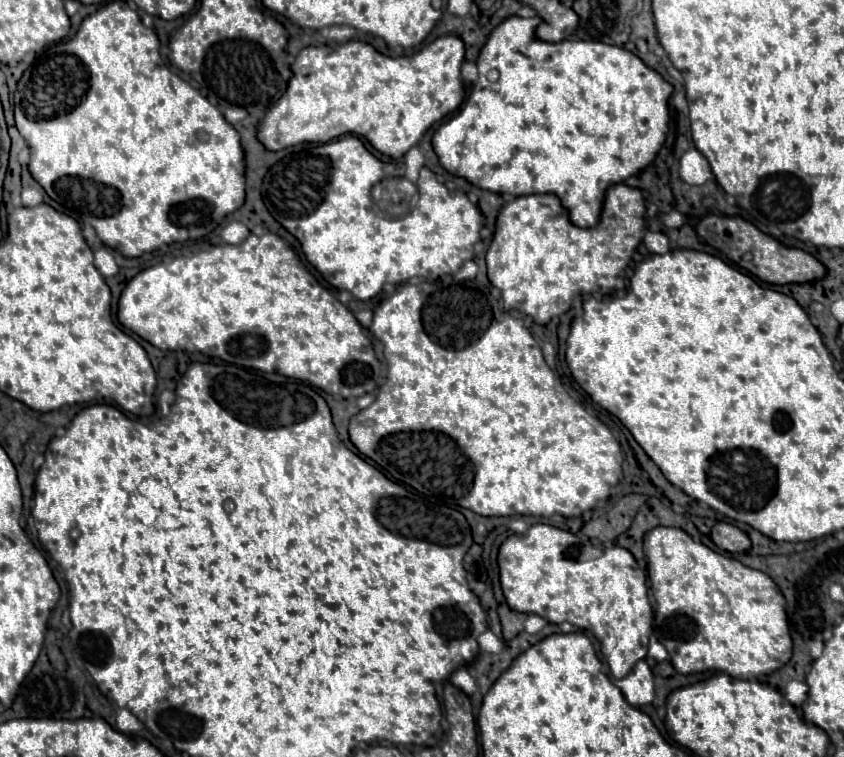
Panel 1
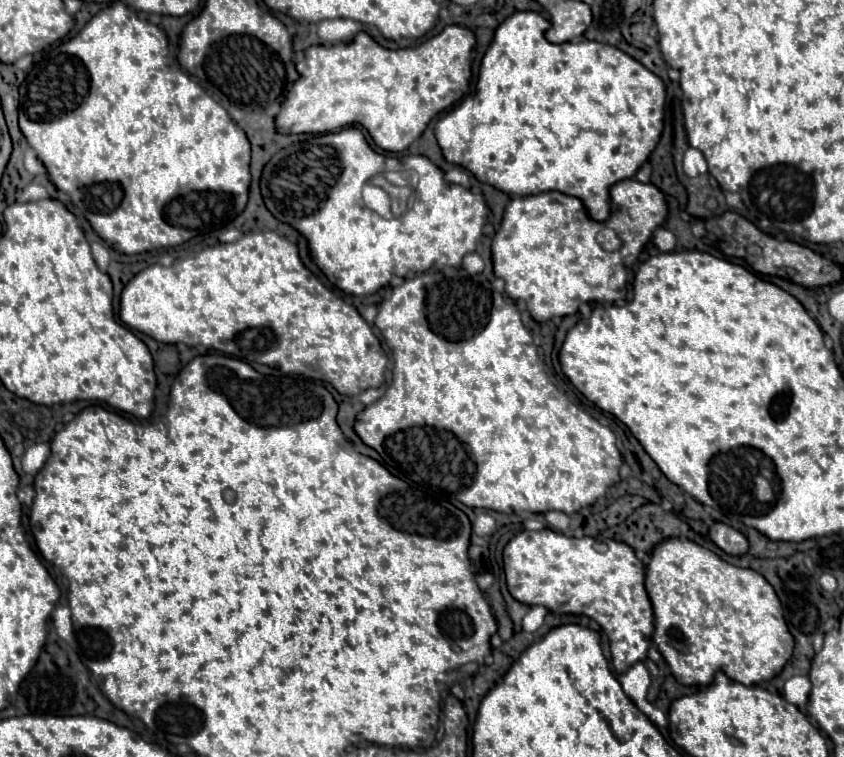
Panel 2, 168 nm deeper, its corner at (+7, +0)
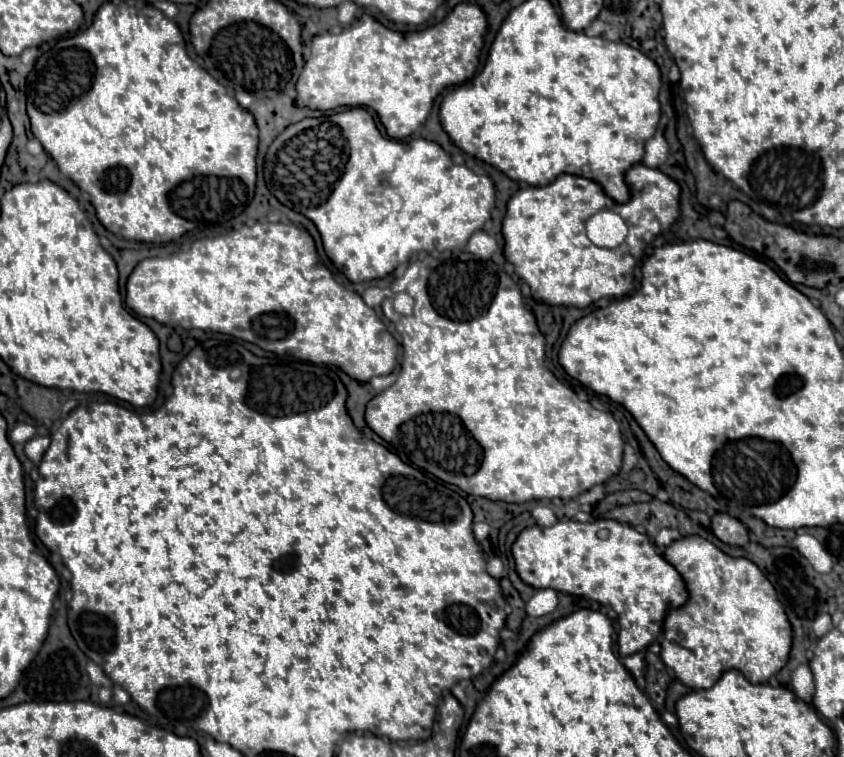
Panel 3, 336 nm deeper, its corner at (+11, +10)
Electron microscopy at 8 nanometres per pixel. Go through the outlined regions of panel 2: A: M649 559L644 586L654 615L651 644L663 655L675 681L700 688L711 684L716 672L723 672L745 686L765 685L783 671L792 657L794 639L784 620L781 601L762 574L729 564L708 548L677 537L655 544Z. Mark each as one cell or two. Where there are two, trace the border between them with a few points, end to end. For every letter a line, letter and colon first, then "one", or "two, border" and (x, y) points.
A: one

